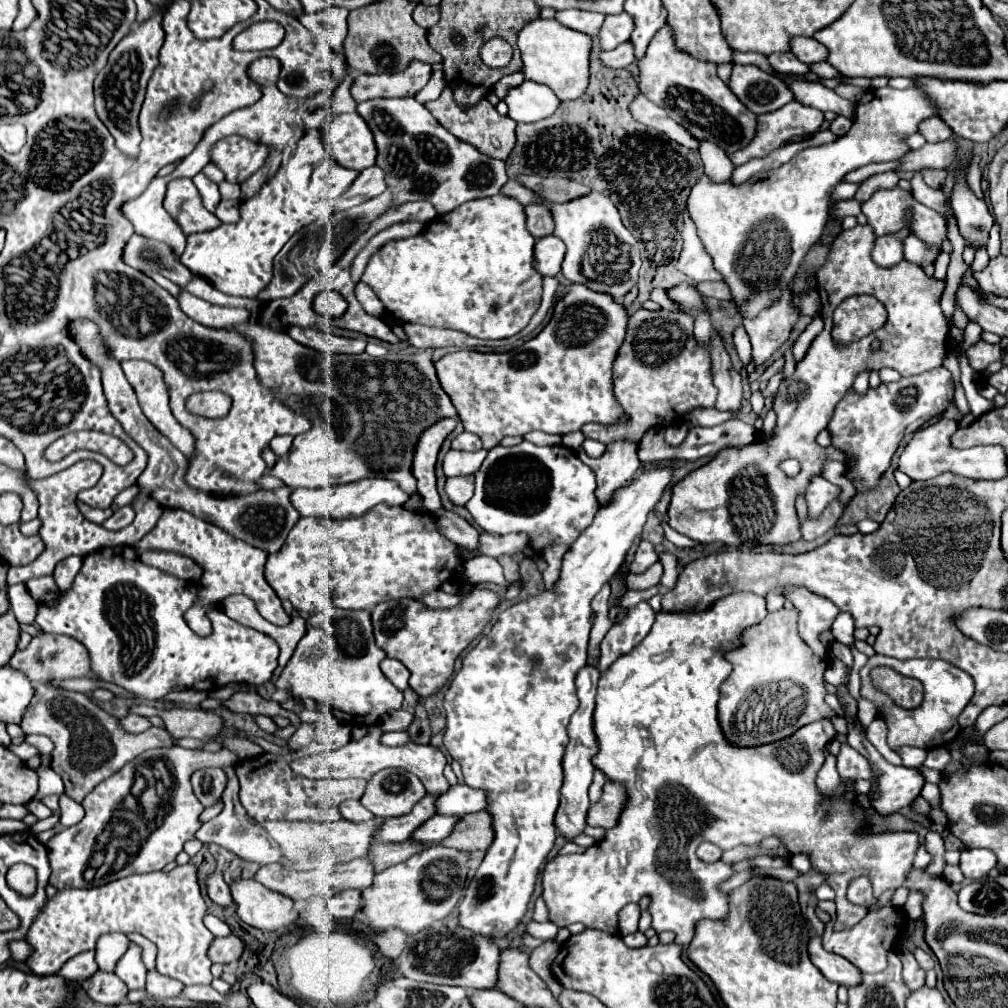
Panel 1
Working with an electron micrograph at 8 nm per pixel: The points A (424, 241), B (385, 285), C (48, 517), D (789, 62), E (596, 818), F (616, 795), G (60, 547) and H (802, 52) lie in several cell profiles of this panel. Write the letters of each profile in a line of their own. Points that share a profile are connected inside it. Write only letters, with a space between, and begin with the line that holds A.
A B
C G
D
E F
H

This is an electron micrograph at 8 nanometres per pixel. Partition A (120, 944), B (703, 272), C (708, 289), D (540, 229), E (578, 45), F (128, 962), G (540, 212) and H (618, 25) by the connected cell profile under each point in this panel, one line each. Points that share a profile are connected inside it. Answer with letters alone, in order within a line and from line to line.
A
B
C
D G
E
F
H

